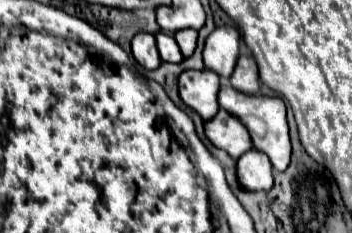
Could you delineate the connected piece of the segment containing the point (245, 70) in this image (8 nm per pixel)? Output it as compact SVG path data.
M241 55L237 59L235 71L231 75L231 85L243 93L259 93L257 63L251 55Z

